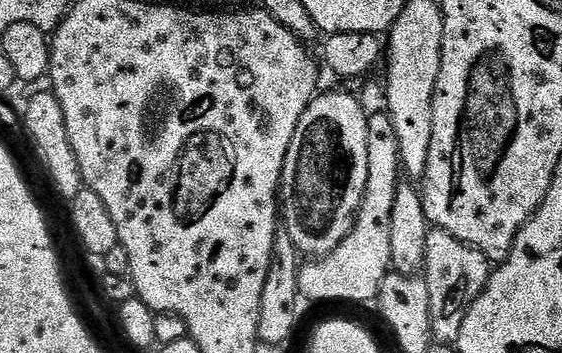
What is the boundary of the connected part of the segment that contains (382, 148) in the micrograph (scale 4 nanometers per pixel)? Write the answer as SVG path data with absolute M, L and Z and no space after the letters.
M372 113L367 119L367 139L369 140L369 184L363 197L363 207L355 219L355 227L324 258L307 260L299 268L299 293L311 302L371 302L379 297L379 289L385 276L392 269L389 250L389 230L393 228L393 202L397 200L397 188L401 181L399 145L397 132L393 132L393 120L387 113Z

